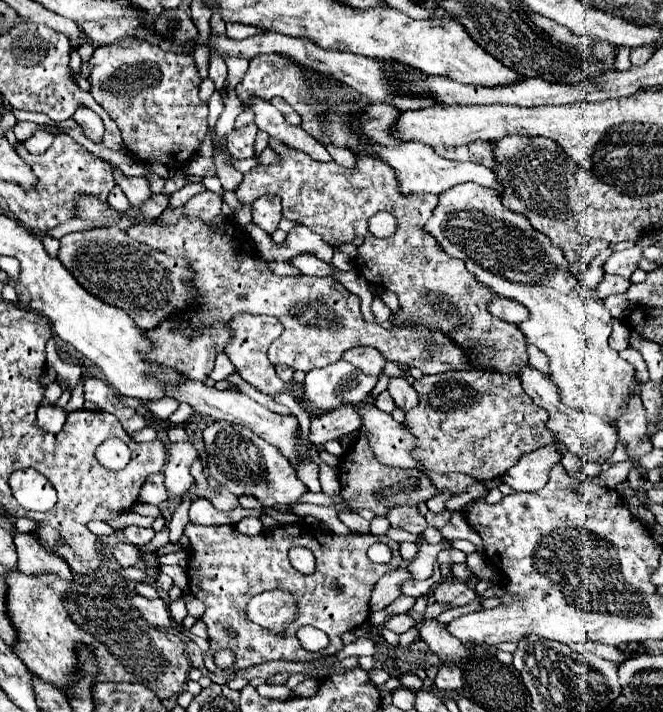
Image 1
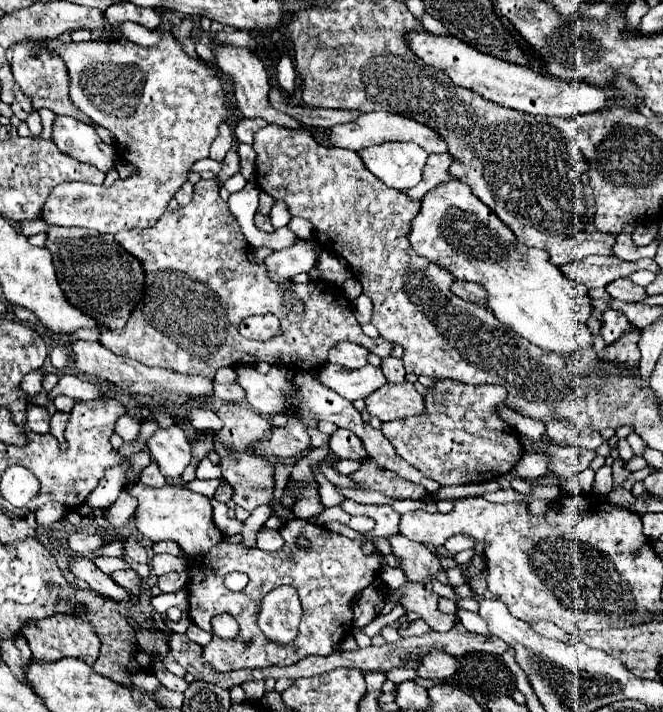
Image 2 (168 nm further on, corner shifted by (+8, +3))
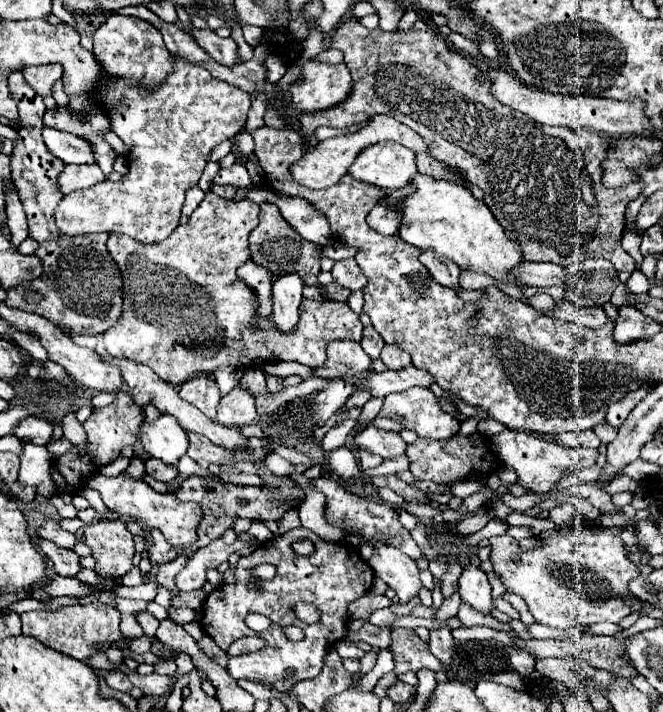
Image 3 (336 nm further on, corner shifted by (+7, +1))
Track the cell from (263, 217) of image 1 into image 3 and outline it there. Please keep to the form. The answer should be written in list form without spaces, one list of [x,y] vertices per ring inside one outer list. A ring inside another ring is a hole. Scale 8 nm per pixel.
[[[261,203],[259,225],[249,235],[249,247],[251,247],[251,259],[255,263],[261,263],[263,267],[271,269],[273,275],[275,273],[289,273],[289,271],[291,273],[301,273],[301,277],[305,277],[305,285],[317,285],[321,247],[301,239],[297,235],[297,231],[281,217],[277,205]]]

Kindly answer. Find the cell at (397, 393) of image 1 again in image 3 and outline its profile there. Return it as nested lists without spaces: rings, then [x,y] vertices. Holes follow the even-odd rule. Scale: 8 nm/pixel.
[[[385,345],[381,351],[381,361],[387,365],[387,369],[399,371],[411,365],[411,357],[409,353],[405,353],[403,349],[397,349],[395,345]]]

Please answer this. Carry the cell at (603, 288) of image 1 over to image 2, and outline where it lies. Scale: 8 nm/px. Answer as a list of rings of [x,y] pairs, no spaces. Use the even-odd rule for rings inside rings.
[[[628,277],[612,281],[612,283],[606,287],[606,291],[612,295],[612,299],[620,299],[620,301],[640,301],[640,299],[646,297],[644,287],[634,285]]]

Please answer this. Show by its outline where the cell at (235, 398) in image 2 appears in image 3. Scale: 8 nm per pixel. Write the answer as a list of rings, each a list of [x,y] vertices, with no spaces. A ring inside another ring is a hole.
[[[219,369],[217,373],[213,373],[213,377],[215,377],[215,381],[217,381],[219,389],[221,389],[221,395],[227,395],[237,383],[237,373],[233,373],[229,369]]]

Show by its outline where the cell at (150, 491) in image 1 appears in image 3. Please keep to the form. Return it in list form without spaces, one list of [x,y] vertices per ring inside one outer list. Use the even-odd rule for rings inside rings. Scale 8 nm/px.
[[[149,457],[149,459],[145,461],[145,467],[147,467],[147,473],[149,473],[155,481],[171,483],[171,481],[177,477],[177,469],[169,467],[169,465],[165,465],[165,463],[153,459],[153,457]]]

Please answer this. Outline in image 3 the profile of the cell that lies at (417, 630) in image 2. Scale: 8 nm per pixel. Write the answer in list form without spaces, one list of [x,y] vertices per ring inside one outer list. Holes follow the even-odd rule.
[[[441,627],[441,629],[433,629],[431,635],[429,635],[429,647],[431,647],[431,653],[441,659],[447,667],[451,665],[451,657],[453,657],[453,651],[457,647],[455,639],[451,637],[451,629],[447,627]]]

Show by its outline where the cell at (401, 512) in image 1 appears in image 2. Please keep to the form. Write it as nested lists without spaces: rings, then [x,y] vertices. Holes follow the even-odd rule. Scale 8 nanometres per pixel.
[[[346,499],[340,507],[350,515],[372,517],[376,521],[376,529],[368,534],[370,537],[390,537],[398,533],[400,515],[388,505],[360,505],[360,503],[352,501],[352,499]]]

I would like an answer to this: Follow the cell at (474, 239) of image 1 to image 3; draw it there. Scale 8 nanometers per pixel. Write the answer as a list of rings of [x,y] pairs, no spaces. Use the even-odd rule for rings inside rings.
[[[417,173],[411,181],[417,191],[399,205],[403,221],[397,233],[403,241],[419,251],[431,249],[437,257],[451,259],[461,269],[489,275],[495,281],[525,289],[517,277],[513,277],[513,269],[523,263],[523,251],[515,241],[505,237],[499,221],[483,201],[475,199],[469,189],[433,179],[429,175]]]

